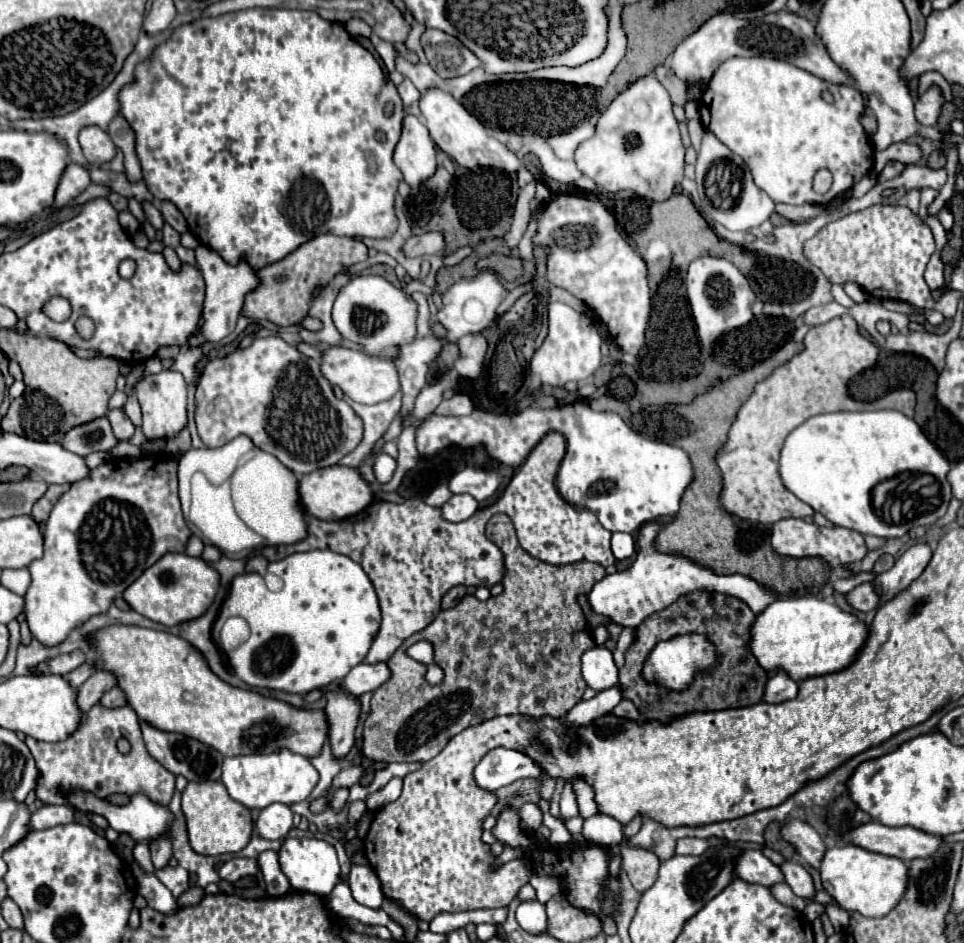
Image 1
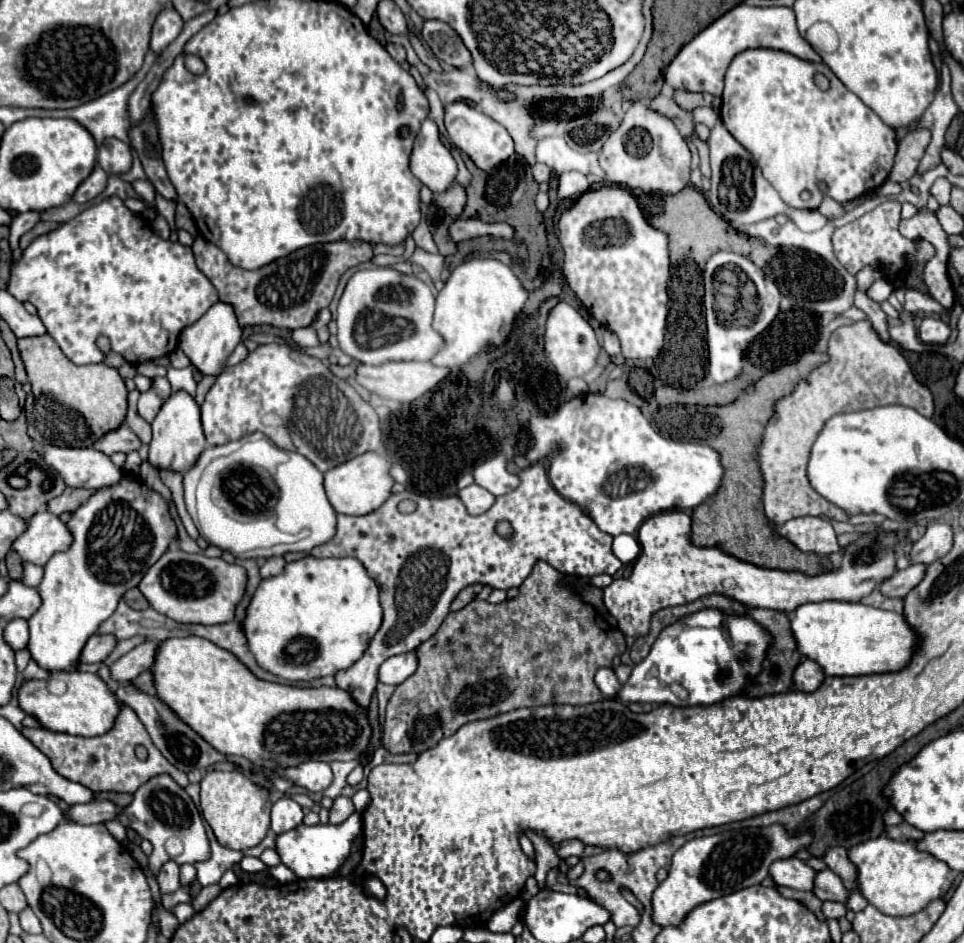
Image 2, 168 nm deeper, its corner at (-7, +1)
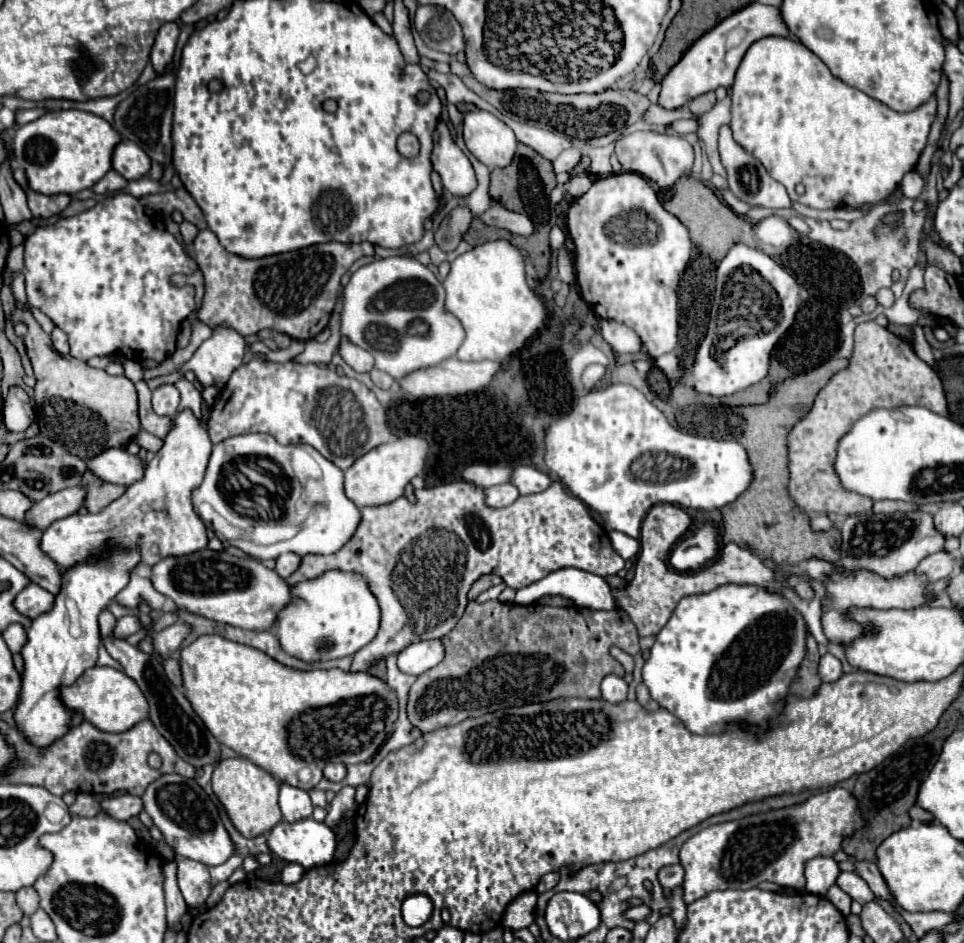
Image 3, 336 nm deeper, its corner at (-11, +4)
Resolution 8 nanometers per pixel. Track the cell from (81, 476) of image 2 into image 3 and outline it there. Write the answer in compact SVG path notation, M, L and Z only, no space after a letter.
M107 449L95 459L87 459L87 471L95 473L105 483L131 485L143 477L143 465L137 455L129 455L125 449Z

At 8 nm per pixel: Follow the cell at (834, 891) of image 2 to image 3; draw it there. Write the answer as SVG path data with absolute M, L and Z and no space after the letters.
M839 873L839 879L837 879L835 885L841 887L847 895L851 895L851 899L859 901L861 905L875 899L875 895L867 887L867 883L859 875L855 875L855 873Z

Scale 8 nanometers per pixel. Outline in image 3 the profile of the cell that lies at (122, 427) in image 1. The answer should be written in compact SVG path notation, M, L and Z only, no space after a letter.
M145 381L135 383L135 387L137 387L137 395L139 395L139 421L141 421L141 427L145 431L149 431L151 435L163 439L167 435L169 427L171 427L171 419L155 415L155 411L151 409L151 391L149 391Z

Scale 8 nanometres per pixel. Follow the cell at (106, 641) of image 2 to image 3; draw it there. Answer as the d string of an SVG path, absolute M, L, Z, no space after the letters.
M125 615L121 619L117 619L117 625L113 629L113 637L117 639L127 639L129 635L137 633L141 629L141 623L137 617L131 617L131 615Z

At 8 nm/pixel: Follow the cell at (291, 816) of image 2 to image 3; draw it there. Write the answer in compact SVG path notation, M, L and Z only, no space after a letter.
M285 783L281 785L281 791L279 791L279 807L281 807L283 819L289 823L311 817L311 813L313 813L313 805L311 805L307 791L285 785Z

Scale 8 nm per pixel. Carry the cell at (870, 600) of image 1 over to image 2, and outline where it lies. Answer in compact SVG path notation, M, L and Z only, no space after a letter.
M913 564L905 570L899 570L895 574L895 578L889 578L887 582L883 582L883 586L879 586L879 590L885 596L895 596L895 598L903 598L907 596L925 576L927 564Z

